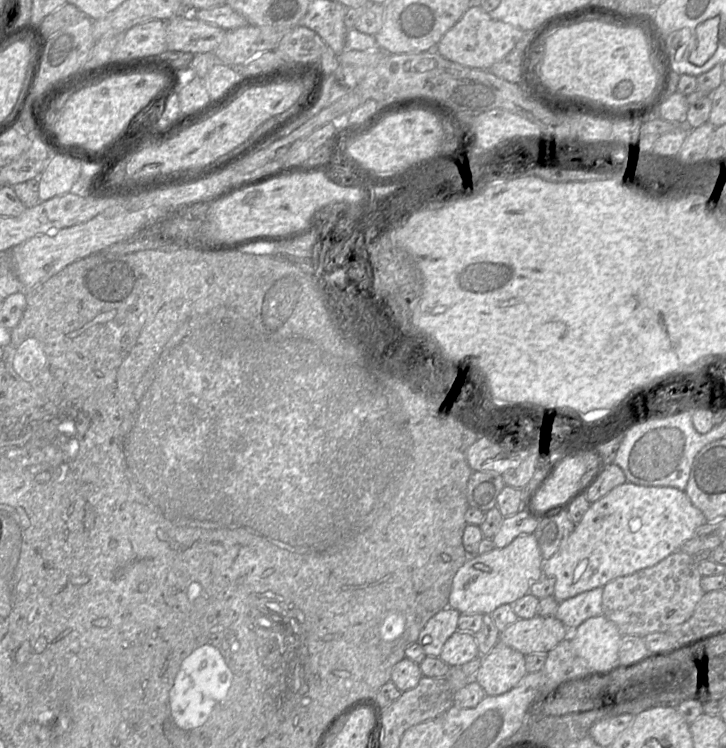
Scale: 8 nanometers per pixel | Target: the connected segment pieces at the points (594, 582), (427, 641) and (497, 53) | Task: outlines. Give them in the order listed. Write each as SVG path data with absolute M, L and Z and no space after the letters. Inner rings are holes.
M626 481L625 483L613 488L599 500L590 504L590 507L585 512L581 521L575 525L574 530L561 541L560 546L555 554L548 560L544 560L542 565L542 572L545 577L554 579L553 596L558 603L561 603L564 600L572 598L580 593L592 590L597 587L603 587L609 581L617 577L630 575L641 569L656 565L673 552L678 551L681 545L692 537L695 530L706 522L707 521L703 513L692 504L684 491L673 487L641 486Z
M447 607L435 614L421 630L417 643L428 657L439 657L448 638L458 630L460 613Z
M481 6L470 7L460 20L445 33L436 51L446 59L461 65L489 69L502 60L524 36L524 31L502 21L494 20Z

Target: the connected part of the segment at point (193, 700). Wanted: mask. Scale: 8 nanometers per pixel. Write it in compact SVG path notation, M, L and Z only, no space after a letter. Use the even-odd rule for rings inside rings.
M210 645L195 649L182 663L170 695L172 716L180 728L196 728L208 718L213 708L226 695L232 673L220 651Z

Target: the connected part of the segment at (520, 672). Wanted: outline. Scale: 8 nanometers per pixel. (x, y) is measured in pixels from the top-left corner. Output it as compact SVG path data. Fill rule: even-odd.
M501 642L481 657L481 665L473 679L488 696L504 694L515 687L527 674L525 655Z

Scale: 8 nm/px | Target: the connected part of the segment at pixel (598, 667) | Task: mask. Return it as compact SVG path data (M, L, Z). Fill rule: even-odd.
M604 615L591 617L576 628L571 641L574 653L583 659L592 676L604 676L617 670L622 634Z

